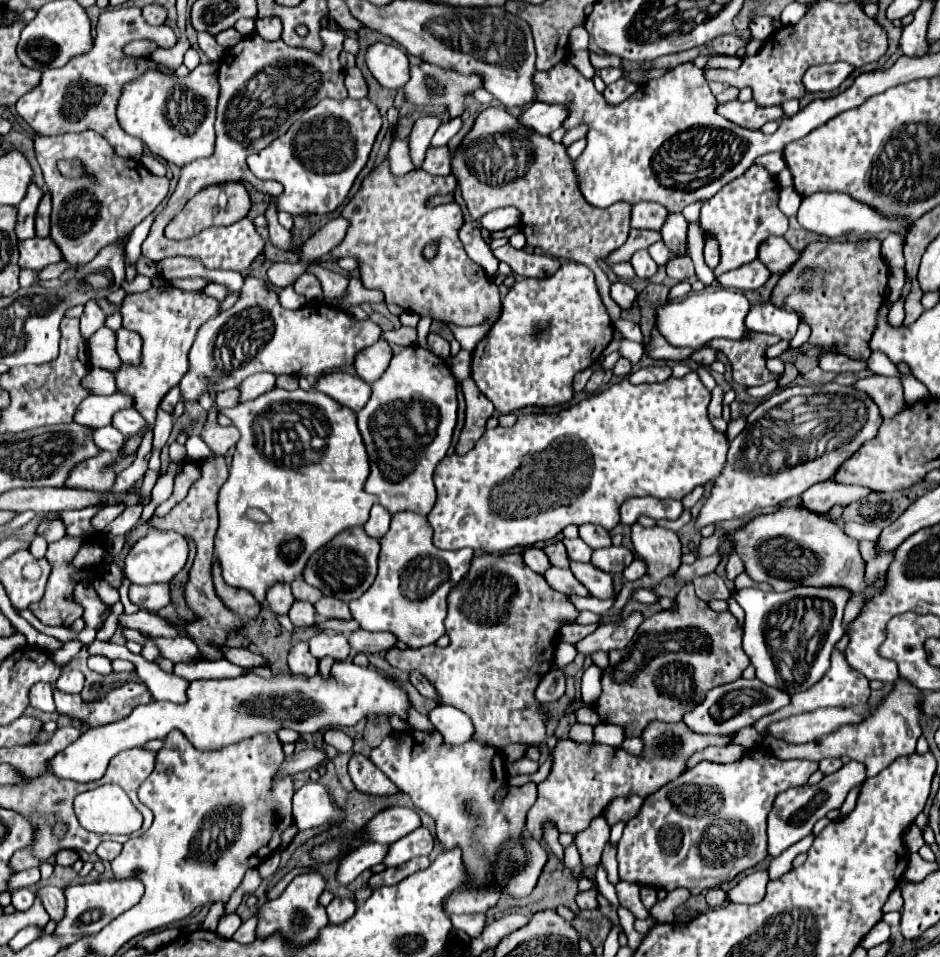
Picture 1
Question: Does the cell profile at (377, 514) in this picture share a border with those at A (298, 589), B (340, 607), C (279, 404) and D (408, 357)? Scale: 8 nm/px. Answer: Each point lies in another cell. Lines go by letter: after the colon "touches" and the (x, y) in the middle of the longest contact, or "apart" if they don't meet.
A: apart
B: apart
C: touches (369, 513)
D: touches (384, 507)

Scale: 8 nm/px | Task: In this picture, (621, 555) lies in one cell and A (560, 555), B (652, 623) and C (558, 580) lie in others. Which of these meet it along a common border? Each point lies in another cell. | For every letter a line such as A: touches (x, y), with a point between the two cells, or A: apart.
A: apart
B: apart
C: apart

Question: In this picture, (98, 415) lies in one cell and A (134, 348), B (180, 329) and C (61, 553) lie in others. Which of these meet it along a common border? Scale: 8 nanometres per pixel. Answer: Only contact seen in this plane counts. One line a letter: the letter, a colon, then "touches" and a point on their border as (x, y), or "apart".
A: apart
B: touches (127, 395)
C: apart

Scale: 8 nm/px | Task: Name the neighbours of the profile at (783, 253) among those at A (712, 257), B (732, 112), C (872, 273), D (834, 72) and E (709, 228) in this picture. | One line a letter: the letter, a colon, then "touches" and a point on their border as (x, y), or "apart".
A: apart
B: apart
C: touches (793, 264)
D: apart
E: touches (765, 240)

